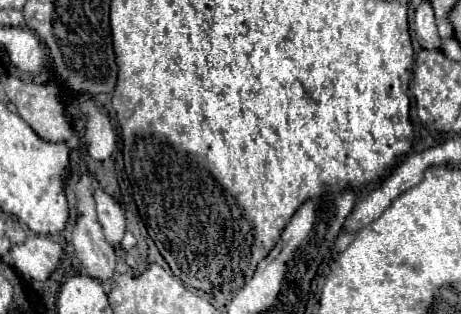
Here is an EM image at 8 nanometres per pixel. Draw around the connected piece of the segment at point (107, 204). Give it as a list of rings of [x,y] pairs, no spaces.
[[[94,189],[94,199],[96,199],[96,209],[98,209],[98,221],[104,229],[104,235],[112,247],[116,247],[126,229],[124,229],[124,213],[120,203],[108,195],[104,189]]]

